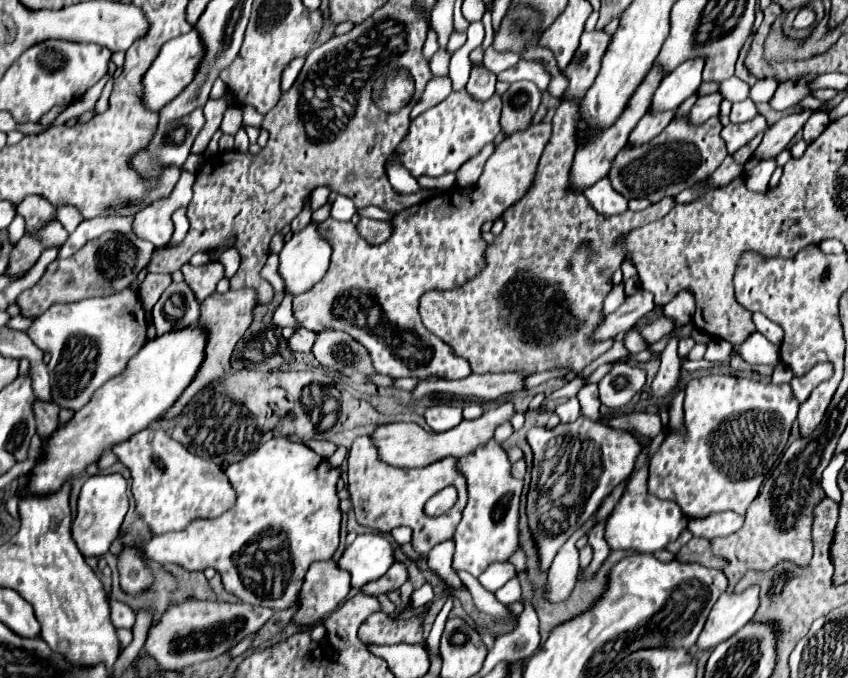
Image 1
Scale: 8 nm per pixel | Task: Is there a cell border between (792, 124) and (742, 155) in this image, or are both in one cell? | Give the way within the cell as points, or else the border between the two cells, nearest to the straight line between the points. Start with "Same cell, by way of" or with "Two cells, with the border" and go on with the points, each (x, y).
Two cells, with the border (753, 158), (754, 153), (758, 148), (758, 145), (760, 145), (761, 140), (763, 139), (763, 133)

